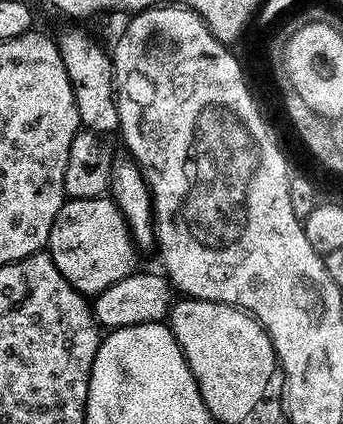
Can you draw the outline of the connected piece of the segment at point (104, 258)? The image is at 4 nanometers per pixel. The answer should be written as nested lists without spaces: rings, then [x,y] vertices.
[[[105,195],[83,200],[67,199],[52,222],[48,251],[52,262],[56,262],[56,270],[60,270],[66,281],[87,298],[108,290],[108,286],[120,282],[136,268],[136,245],[126,219],[114,201]]]

